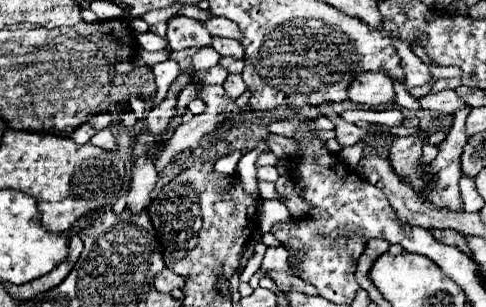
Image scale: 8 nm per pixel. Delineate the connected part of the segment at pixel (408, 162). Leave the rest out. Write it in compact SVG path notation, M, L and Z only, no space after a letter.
M425 133L413 137L395 137L389 145L389 161L397 175L401 175L417 193L425 191L423 173L415 173L415 165L421 161L421 145Z

